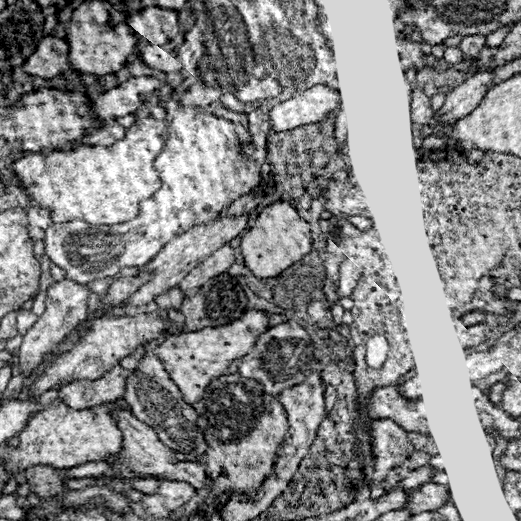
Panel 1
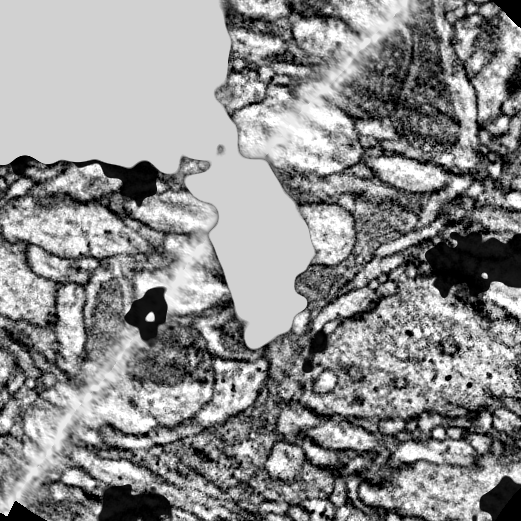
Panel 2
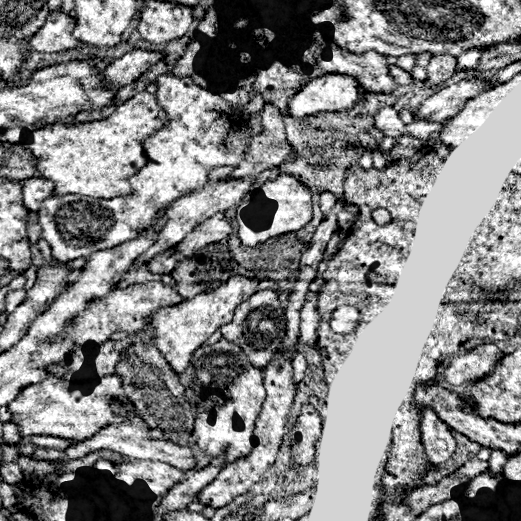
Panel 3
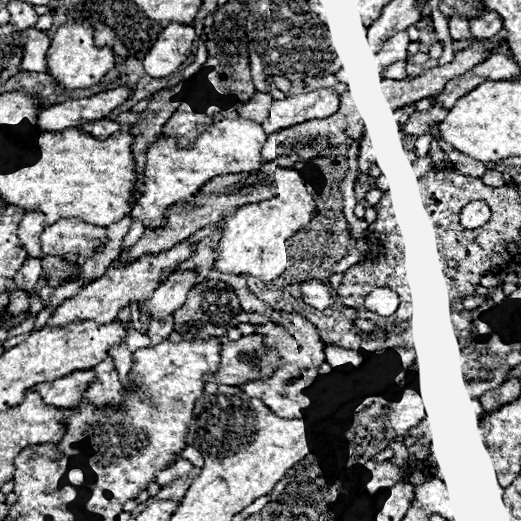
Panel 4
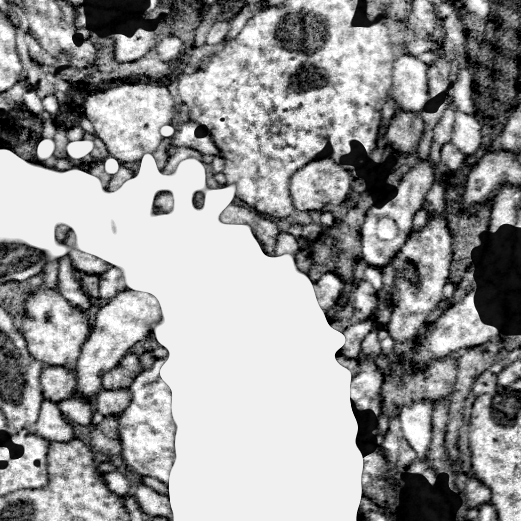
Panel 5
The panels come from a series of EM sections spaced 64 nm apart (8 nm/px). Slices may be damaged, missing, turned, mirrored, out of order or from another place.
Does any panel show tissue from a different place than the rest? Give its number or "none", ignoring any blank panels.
5

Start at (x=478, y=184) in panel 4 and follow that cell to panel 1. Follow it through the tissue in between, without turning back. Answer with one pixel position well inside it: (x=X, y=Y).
(x=470, y=227)

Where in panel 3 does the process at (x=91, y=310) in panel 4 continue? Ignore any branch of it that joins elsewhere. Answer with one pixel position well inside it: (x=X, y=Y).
(x=184, y=216)

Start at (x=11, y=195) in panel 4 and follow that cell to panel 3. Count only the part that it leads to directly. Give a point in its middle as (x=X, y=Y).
(x=97, y=159)

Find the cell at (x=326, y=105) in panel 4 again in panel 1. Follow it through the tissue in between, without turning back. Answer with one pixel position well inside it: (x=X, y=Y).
(x=315, y=105)

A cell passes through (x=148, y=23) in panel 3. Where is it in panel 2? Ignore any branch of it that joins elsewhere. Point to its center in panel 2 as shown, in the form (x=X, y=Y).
(x=327, y=37)

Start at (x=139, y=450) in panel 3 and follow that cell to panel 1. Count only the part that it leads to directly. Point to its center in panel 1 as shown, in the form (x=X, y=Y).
(x=145, y=454)

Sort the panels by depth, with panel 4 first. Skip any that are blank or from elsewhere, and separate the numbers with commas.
4, 2, 1, 3

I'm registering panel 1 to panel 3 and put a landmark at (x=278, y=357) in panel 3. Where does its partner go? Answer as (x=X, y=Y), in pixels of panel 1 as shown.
(x=308, y=390)

